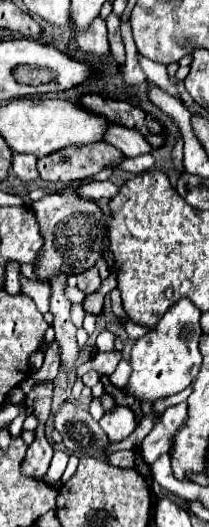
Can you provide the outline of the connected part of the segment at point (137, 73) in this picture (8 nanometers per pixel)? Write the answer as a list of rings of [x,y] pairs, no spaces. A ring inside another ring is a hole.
[[[124,21],[124,23],[120,25],[120,31],[122,31],[122,41],[124,41],[124,47],[126,47],[124,81],[126,81],[126,85],[138,85],[138,83],[144,83],[144,81],[146,81],[146,75],[142,73],[140,63],[138,63],[138,51],[136,51],[134,39],[132,39],[130,23],[128,23],[128,21]]]

